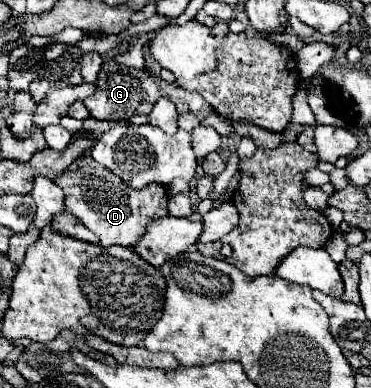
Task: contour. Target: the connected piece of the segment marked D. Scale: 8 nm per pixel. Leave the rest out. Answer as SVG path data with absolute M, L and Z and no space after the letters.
M83 155L75 159L67 171L63 171L55 183L65 191L65 211L83 221L83 225L93 231L103 247L123 245L133 247L137 239L143 235L145 225L153 219L165 217L167 213L167 189L163 185L147 185L141 191L135 191L119 177L115 177L109 169L103 169L97 161Z

